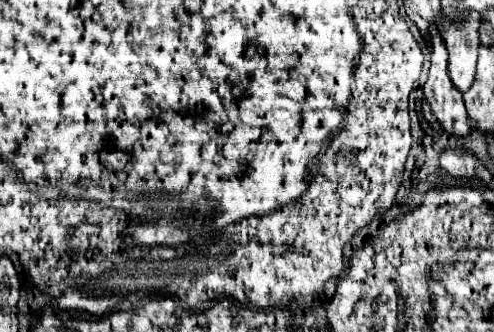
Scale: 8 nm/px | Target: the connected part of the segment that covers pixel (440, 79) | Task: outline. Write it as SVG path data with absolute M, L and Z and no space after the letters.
M431 27L431 67L429 77L423 85L425 97L433 109L437 123L453 137L467 137L469 135L469 119L465 113L465 105L461 93L455 91L449 75L447 75L447 49L437 33Z

